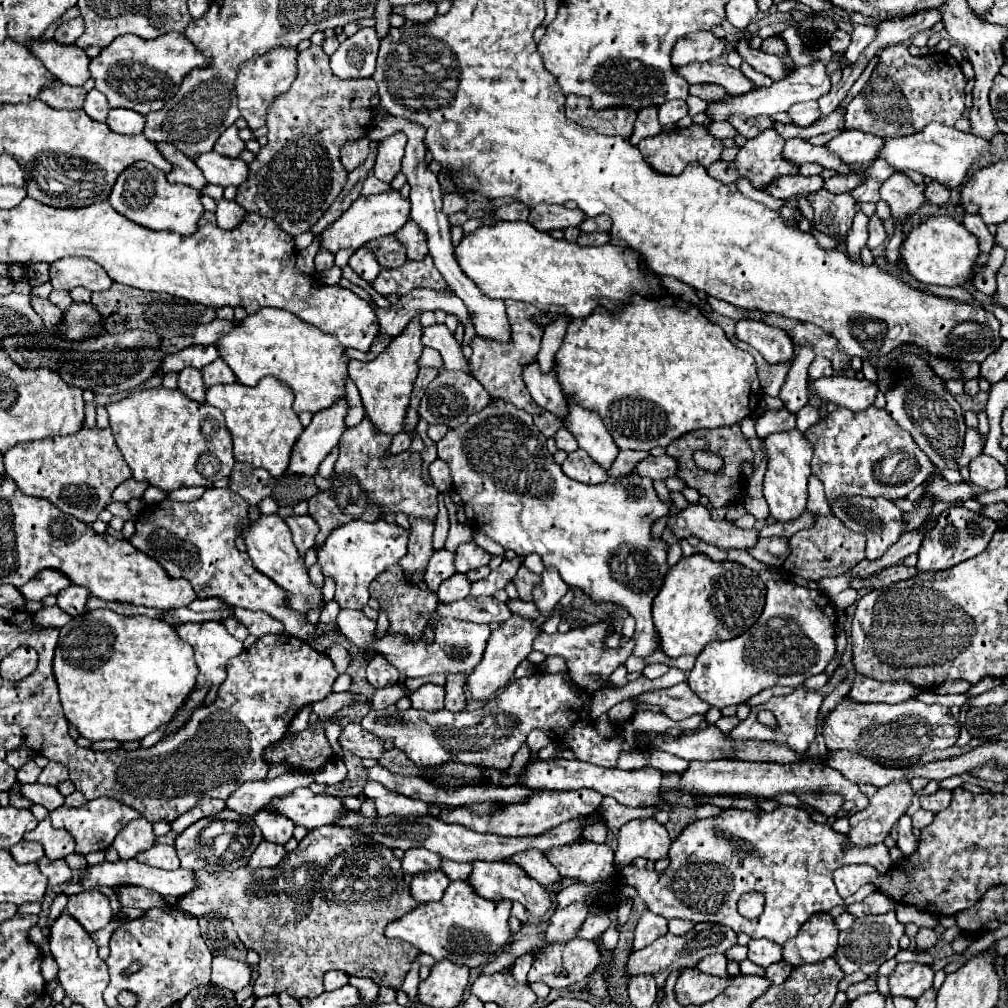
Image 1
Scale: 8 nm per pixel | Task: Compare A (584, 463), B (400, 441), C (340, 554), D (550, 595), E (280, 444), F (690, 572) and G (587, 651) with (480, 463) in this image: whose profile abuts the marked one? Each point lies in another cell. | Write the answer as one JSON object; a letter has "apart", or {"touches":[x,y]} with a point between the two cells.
{"A":{"touches":[581,481]},"B":"apart","C":"apart","D":{"touches":[560,575]},"E":"apart","F":{"touches":[651,610]},"G":{"touches":[633,646]}}

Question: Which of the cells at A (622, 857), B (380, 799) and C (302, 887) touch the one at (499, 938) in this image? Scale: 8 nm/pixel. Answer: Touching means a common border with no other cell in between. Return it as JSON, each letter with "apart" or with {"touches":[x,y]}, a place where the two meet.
{"A":"apart","B":"apart","C":{"touches":[398,938]}}

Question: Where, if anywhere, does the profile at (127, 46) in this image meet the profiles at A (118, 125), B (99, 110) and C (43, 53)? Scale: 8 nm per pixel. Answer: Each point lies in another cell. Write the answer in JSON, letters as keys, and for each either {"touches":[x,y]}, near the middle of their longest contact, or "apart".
{"A":{"touches":[130,109]},"B":{"touches":[104,95]},"C":{"touches":[88,68]}}

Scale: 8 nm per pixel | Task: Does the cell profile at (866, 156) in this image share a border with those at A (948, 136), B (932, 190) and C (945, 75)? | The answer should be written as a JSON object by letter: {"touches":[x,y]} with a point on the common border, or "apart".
{"A":{"touches":[880,148]},"B":"apart","C":{"touches":[865,132]}}

